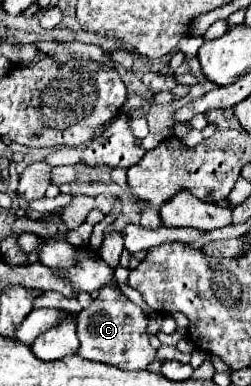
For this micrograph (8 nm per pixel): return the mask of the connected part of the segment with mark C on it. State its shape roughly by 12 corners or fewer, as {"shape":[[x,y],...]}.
{"shape":[[111,282],[77,318],[77,354],[145,370],[145,312]]}

